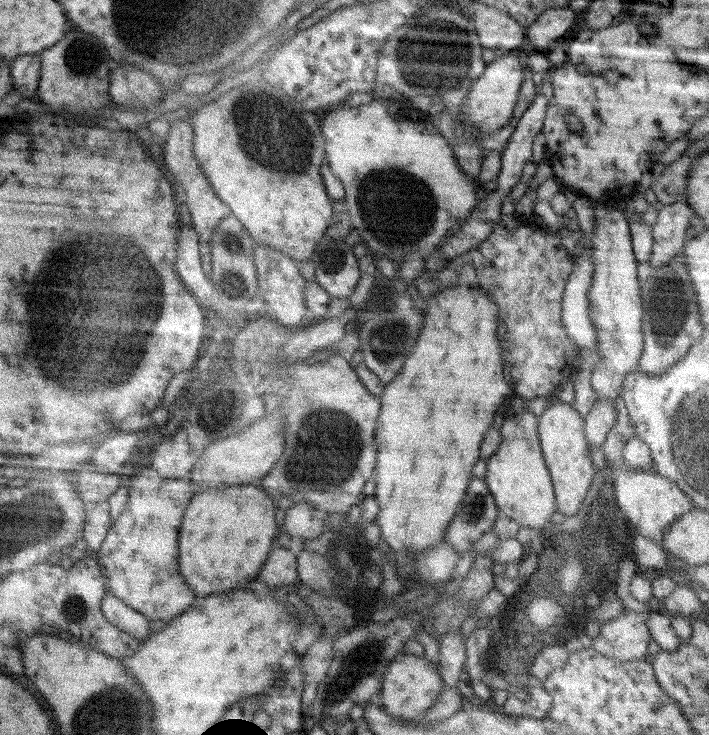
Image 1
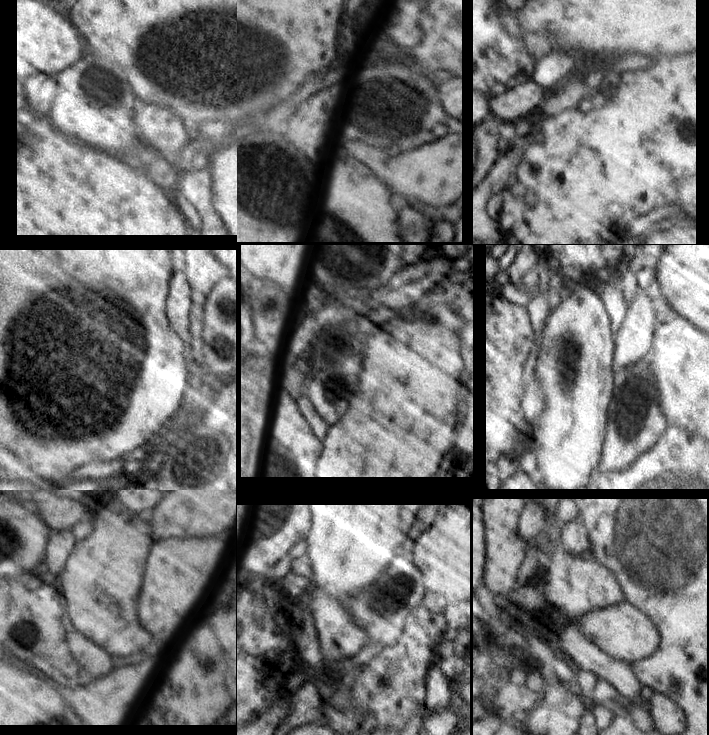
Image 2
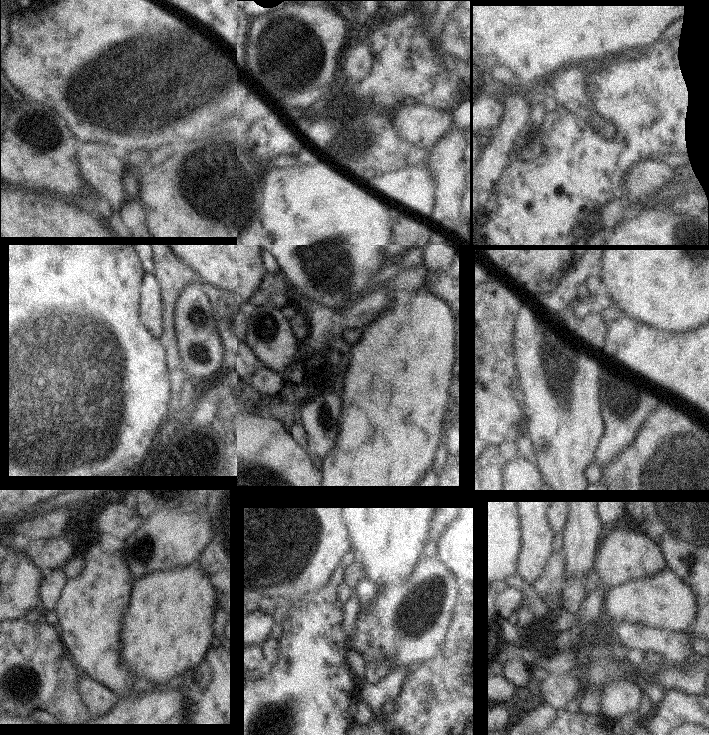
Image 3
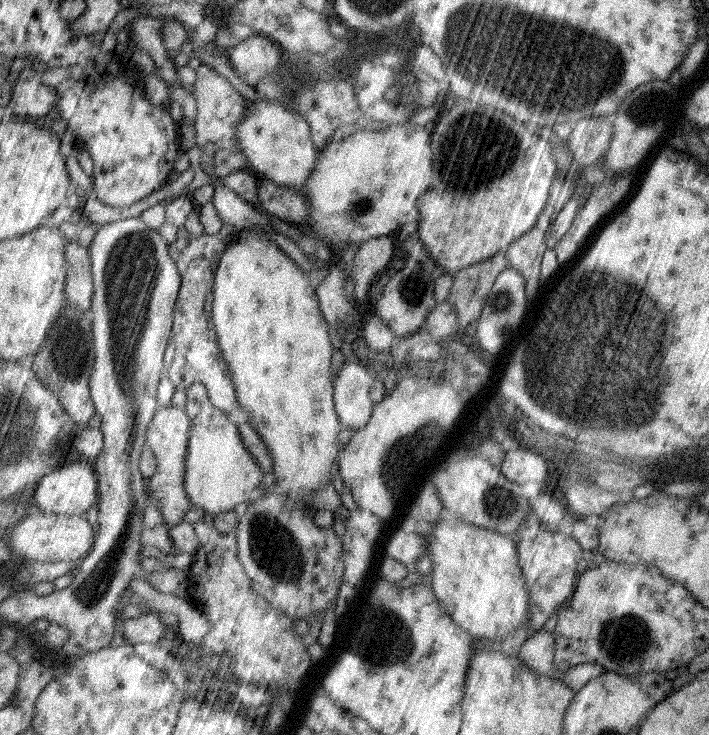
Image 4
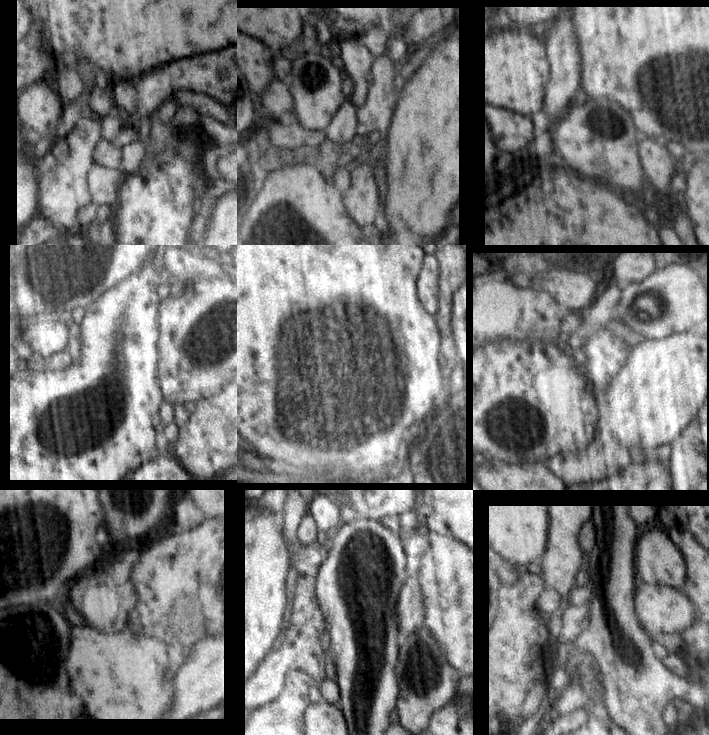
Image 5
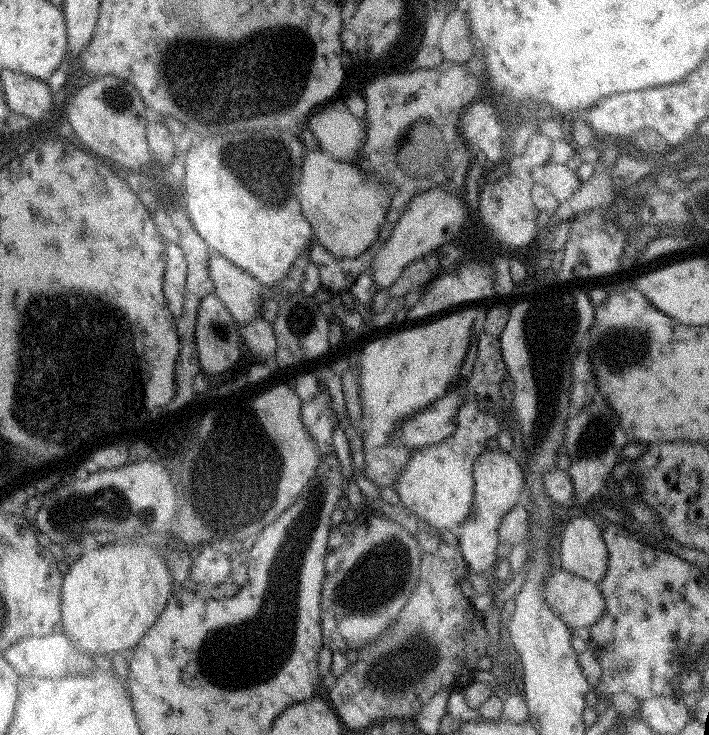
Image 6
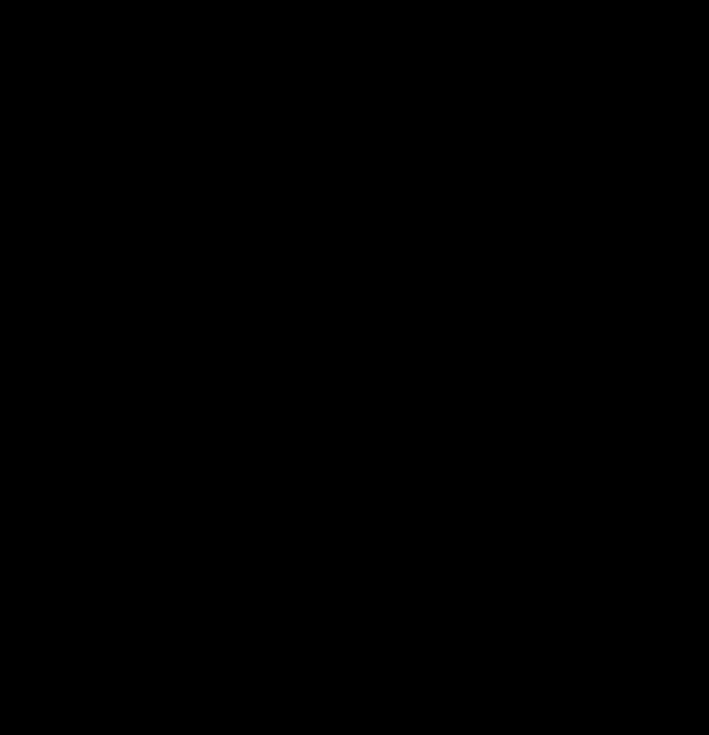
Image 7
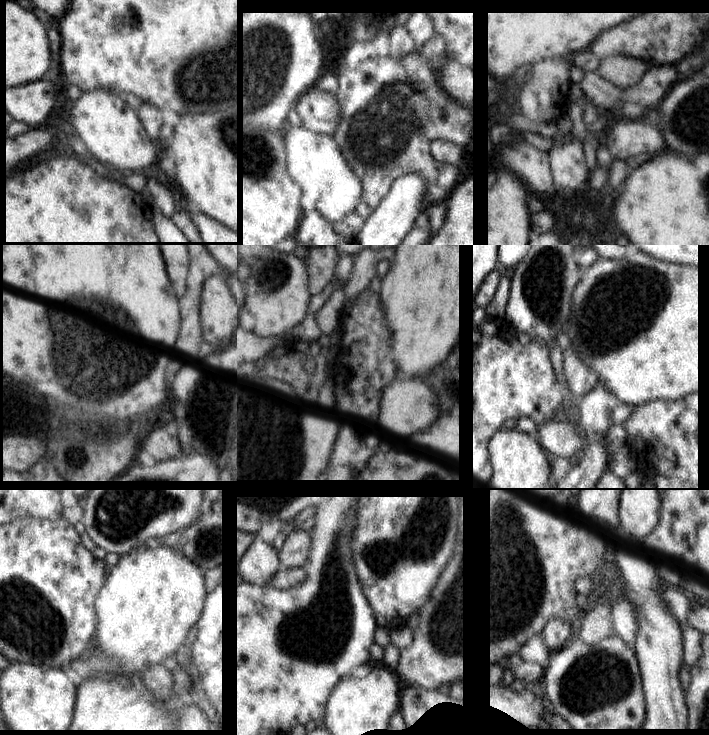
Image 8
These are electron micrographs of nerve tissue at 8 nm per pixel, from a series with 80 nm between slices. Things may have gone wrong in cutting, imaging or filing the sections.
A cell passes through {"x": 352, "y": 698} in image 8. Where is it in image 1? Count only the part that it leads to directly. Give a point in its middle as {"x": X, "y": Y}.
{"x": 411, "y": 685}

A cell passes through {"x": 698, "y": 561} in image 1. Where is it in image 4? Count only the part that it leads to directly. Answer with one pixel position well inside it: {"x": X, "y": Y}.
{"x": 45, "y": 537}

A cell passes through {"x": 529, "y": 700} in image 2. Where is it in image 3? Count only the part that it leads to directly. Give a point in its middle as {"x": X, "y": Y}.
{"x": 559, "y": 691}

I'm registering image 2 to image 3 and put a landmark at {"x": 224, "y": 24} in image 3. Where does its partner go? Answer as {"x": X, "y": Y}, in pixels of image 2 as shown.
{"x": 316, "y": 0}

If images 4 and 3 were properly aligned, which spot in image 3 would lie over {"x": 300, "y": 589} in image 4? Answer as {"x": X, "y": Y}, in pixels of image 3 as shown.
{"x": 389, "y": 654}

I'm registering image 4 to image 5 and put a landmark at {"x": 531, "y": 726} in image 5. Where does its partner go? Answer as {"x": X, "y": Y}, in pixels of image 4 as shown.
{"x": 196, "y": 669}

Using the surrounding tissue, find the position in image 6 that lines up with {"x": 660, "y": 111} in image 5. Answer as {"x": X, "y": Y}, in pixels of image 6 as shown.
{"x": 169, "y": 87}

